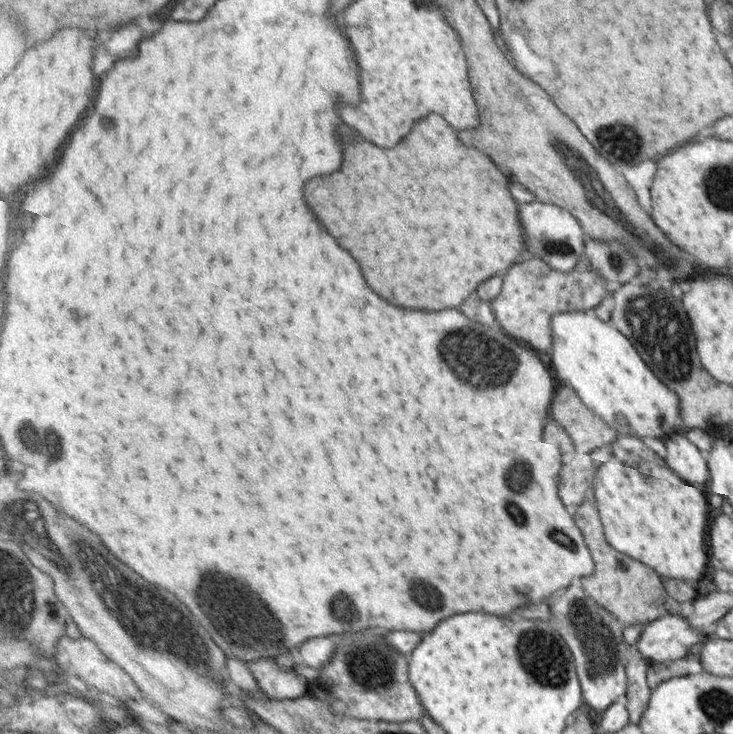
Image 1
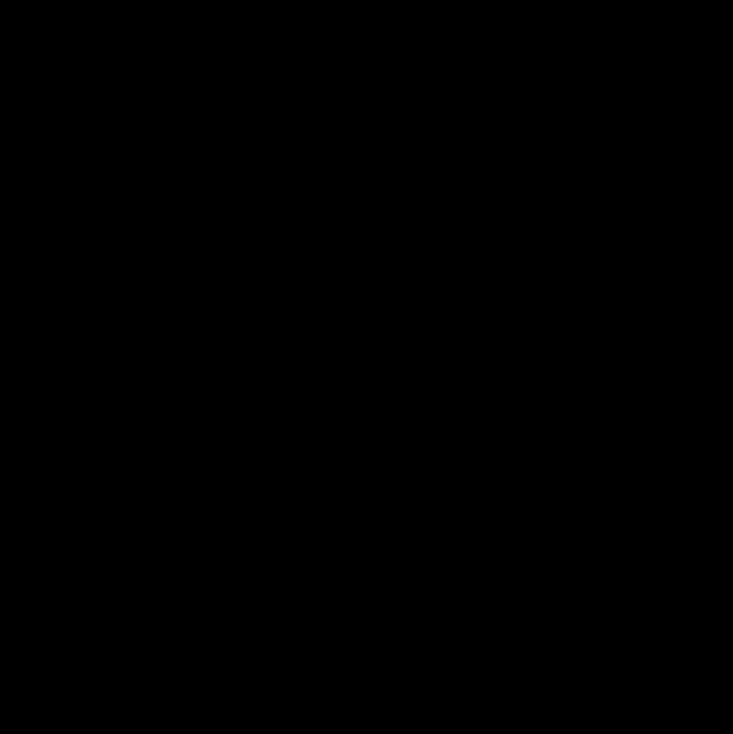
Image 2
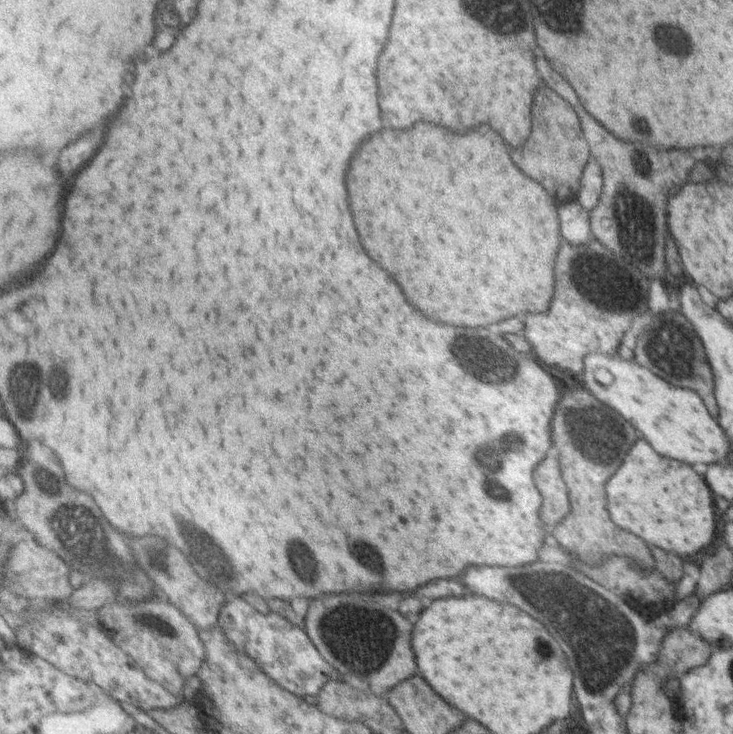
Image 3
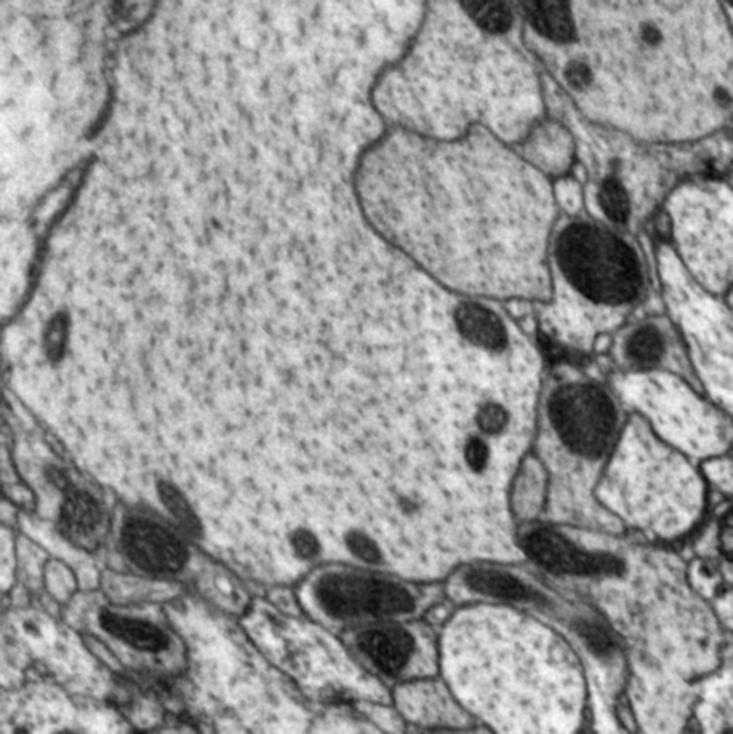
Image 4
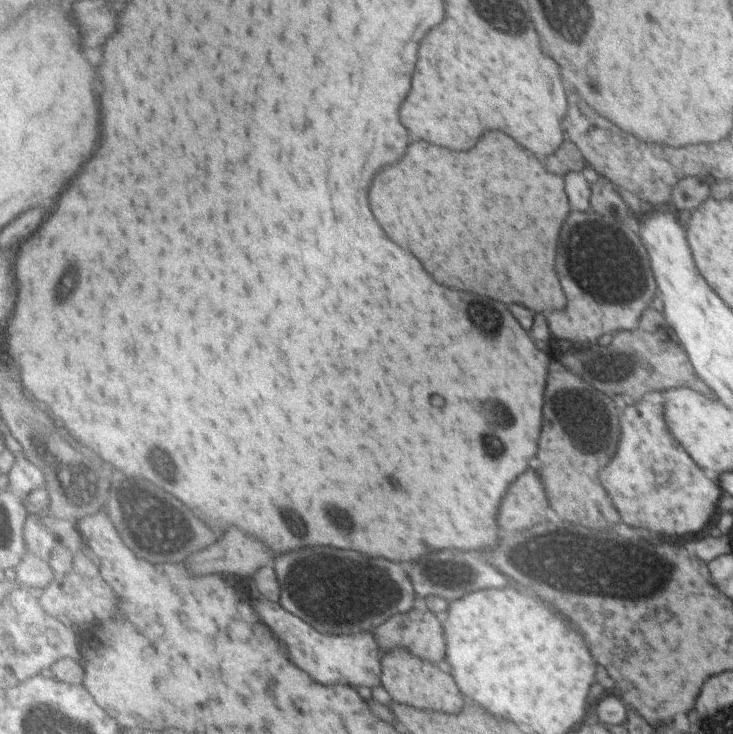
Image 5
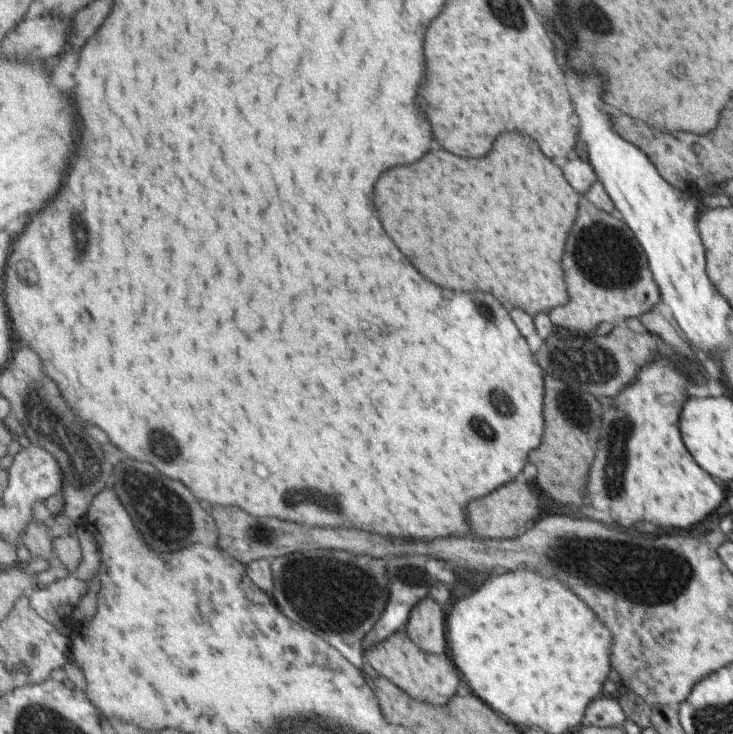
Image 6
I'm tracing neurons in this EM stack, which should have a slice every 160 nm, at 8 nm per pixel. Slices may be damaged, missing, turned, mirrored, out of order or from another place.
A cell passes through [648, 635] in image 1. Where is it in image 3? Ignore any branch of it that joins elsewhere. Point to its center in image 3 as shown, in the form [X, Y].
[721, 620]

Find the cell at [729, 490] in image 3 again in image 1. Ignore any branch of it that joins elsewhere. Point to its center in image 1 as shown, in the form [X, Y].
[683, 456]

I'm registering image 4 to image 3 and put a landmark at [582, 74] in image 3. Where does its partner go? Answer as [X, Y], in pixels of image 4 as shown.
[564, 75]

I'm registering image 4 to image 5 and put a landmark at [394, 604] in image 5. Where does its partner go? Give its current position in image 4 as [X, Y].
[401, 611]

